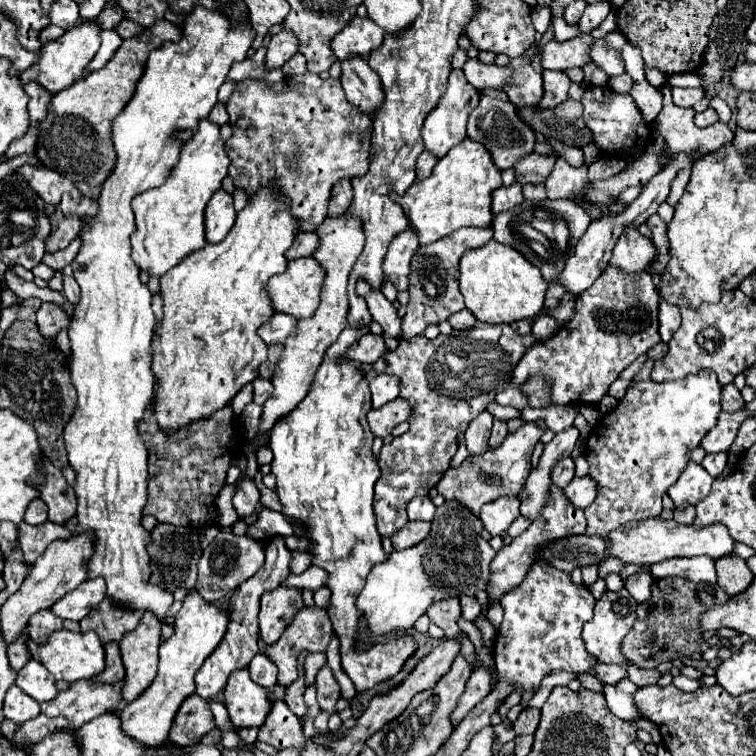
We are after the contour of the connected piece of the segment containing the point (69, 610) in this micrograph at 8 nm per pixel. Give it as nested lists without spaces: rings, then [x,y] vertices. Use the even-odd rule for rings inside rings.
[[[91,579],[83,581],[75,591],[61,597],[53,607],[53,615],[69,621],[81,621],[97,603],[105,599],[105,581],[103,579]]]

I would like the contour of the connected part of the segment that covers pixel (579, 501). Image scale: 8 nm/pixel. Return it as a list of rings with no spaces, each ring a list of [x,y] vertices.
[[[575,477],[563,489],[563,493],[571,505],[575,505],[577,509],[585,509],[593,503],[593,499],[597,495],[597,487],[593,487],[593,479],[589,479],[589,477]]]

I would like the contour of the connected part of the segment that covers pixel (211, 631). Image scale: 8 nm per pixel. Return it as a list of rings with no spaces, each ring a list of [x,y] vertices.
[[[191,591],[187,595],[183,607],[177,611],[175,633],[159,647],[159,669],[155,681],[143,695],[139,695],[131,705],[125,705],[119,711],[121,731],[125,735],[129,735],[131,739],[139,741],[145,747],[159,747],[161,743],[167,741],[169,727],[173,725],[179,705],[189,695],[195,693],[195,673],[201,669],[203,661],[213,653],[213,649],[225,635],[227,619],[229,619],[227,611],[211,603],[205,603],[197,595],[197,591]]]

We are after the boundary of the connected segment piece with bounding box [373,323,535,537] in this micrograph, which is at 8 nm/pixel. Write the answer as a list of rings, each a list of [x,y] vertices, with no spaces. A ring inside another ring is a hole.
[[[477,323],[471,329],[465,331],[453,331],[451,335],[439,335],[437,339],[427,339],[419,335],[417,339],[401,341],[395,351],[387,349],[383,359],[387,363],[385,373],[399,377],[399,397],[405,399],[411,407],[409,415],[409,431],[397,439],[393,439],[389,445],[385,445],[379,453],[379,465],[381,465],[381,477],[375,483],[375,521],[377,531],[381,535],[391,537],[395,531],[399,531],[409,519],[407,519],[407,503],[415,495],[427,495],[443,477],[443,473],[449,469],[449,463],[457,451],[457,433],[465,431],[467,423],[471,423],[481,411],[485,411],[487,403],[495,399],[499,391],[505,389],[507,379],[513,371],[513,367],[519,363],[521,355],[527,351],[527,347],[533,343],[533,335],[519,335],[511,329],[511,325],[485,325]],[[403,455],[403,465],[395,469],[395,457]]]

